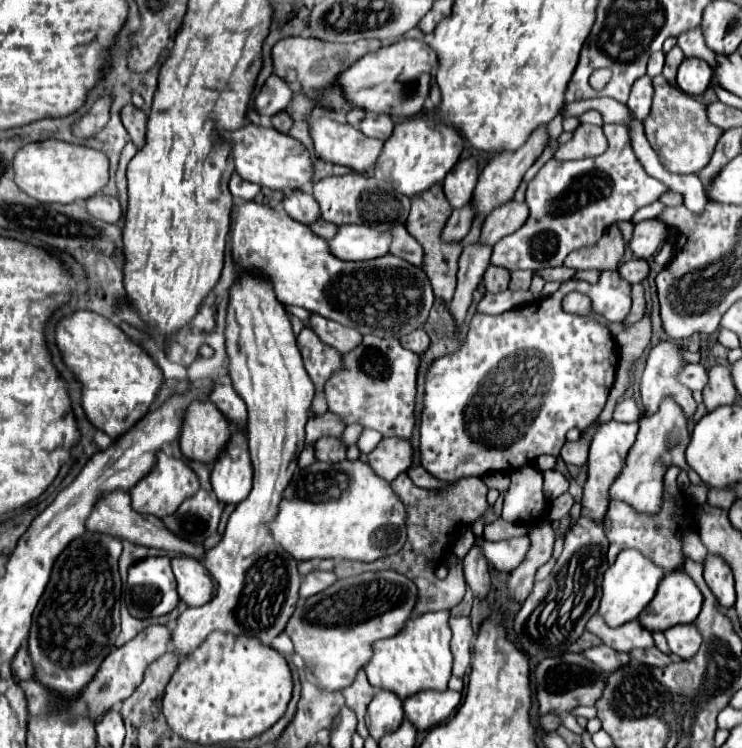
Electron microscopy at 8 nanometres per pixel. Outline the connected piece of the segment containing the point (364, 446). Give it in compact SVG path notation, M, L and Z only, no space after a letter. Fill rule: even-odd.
M365 429L363 433L361 433L361 437L359 437L359 441L357 441L357 445L359 445L359 449L361 449L361 453L371 453L375 447L377 447L377 443L383 439L383 435L381 433L375 433L373 429Z

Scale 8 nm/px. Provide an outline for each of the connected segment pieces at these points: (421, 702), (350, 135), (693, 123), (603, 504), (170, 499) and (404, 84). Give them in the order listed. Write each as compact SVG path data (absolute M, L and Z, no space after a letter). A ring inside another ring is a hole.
M421 691L403 701L403 711L417 731L429 731L443 723L455 711L459 701L461 693L457 691Z
M327 117L309 123L309 127L317 157L337 165L347 165L359 173L373 173L375 161L383 149L379 139L371 139L349 123L341 125Z
M663 75L653 77L653 89L655 89L655 97L651 103L651 113L643 121L651 147L655 149L663 167L669 173L677 173L677 175L699 173L711 159L711 153L715 149L715 143L723 135L723 129L707 121L705 103L683 93L679 87L667 83Z
M609 421L599 427L595 433L591 447L589 447L589 459L587 459L587 481L583 485L583 499L581 499L581 515L593 519L595 523L601 523L601 519L607 513L607 489L611 487L611 481L621 473L623 461L635 443L639 431L639 423L621 423L621 421Z
M163 451L157 453L157 465L155 469L145 475L129 493L131 493L131 501L133 501L133 509L139 513L151 513L157 515L159 519L175 513L175 509L187 499L193 497L199 491L199 479L193 473L193 469L175 457L167 457Z
M399 39L377 53L369 53L341 73L337 85L345 97L369 113L389 113L395 117L411 117L419 113L429 97L429 83L437 65L437 53L423 41Z

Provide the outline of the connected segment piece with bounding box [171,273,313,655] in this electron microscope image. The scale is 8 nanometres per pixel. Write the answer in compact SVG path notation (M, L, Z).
M239 273L235 283L229 287L225 345L227 345L227 355L231 359L229 377L233 381L233 389L245 401L247 411L249 411L247 439L249 439L251 465L255 469L253 489L249 497L243 499L231 513L221 543L205 553L203 565L209 569L209 573L217 581L215 597L201 607L183 611L177 619L177 625L171 629L173 651L181 655L193 653L197 645L201 645L207 639L207 635L213 631L223 631L223 633L233 633L233 635L251 635L251 637L261 639L265 645L269 645L285 629L291 613L295 611L295 603L299 597L299 585L301 585L297 561L291 557L291 553L283 551L281 545L275 545L275 541L271 541L271 531L267 529L267 523L275 519L283 489L289 485L297 469L297 457L303 451L305 423L309 419L309 407L313 401L313 383L307 377L307 371L301 361L301 353L295 345L295 335L291 331L285 305L279 303L279 299L275 297L275 291L271 289L271 285L267 285L267 281L263 281L263 277L251 277L251 273Z

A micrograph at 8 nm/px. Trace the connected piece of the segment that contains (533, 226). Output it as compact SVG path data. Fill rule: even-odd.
M603 125L609 149L603 155L581 161L547 161L527 187L531 215L527 223L495 243L491 263L515 269L547 269L563 265L563 259L585 245L595 245L603 231L621 219L631 219L637 209L657 201L667 187L645 173L629 143L625 125Z

